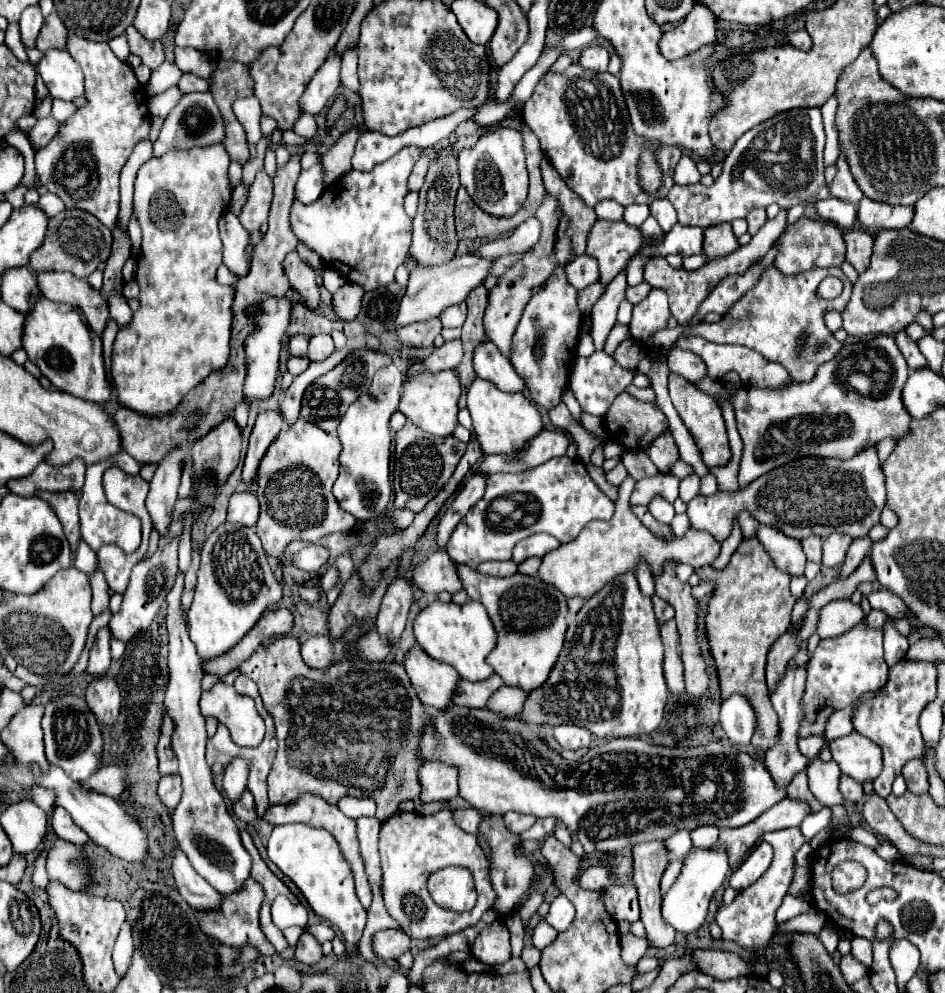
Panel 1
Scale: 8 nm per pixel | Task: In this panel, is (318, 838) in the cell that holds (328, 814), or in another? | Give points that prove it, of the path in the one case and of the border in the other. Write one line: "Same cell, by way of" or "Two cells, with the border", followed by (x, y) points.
Two cells, with the border (275, 826), (302, 822), (303, 824), (309, 824), (309, 826), (328, 830), (337, 839), (343, 856), (347, 859), (355, 879)

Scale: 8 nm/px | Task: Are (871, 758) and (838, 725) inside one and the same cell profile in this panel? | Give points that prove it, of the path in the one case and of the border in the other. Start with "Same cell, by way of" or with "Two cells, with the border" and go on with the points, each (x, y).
Two cells, with the border (827, 742), (836, 740), (837, 738), (842, 738), (843, 736), (849, 735), (851, 734), (851, 732), (854, 731)

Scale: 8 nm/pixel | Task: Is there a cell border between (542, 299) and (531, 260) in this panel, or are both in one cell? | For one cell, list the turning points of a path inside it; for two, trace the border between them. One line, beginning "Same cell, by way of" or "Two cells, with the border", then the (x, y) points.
Two cells, with the border (511, 344), (517, 324), (521, 320), (523, 310), (529, 303), (532, 293), (537, 288), (544, 287), (557, 268), (564, 268)

